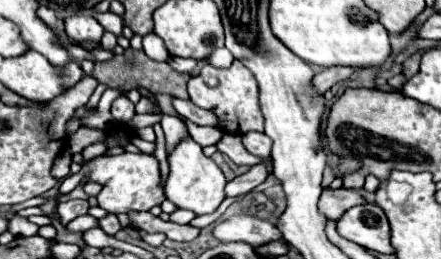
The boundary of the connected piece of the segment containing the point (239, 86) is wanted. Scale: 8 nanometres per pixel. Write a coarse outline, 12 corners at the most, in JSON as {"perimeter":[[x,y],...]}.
{"perimeter":[[206,63],[188,93],[224,131],[264,131],[256,79]]}

